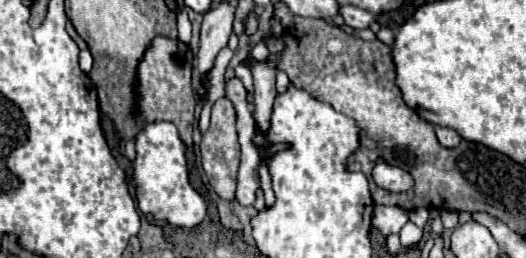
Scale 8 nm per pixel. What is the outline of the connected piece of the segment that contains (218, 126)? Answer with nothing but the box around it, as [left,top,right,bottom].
[201,99,239,199]

